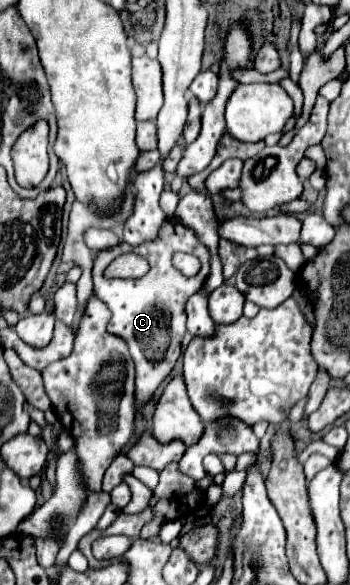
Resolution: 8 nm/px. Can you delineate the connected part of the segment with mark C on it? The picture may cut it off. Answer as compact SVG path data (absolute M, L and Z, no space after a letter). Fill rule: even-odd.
M167 218L155 240L143 242L141 246L129 246L121 242L119 246L99 250L93 254L93 294L107 304L111 310L111 318L107 322L107 332L123 338L127 342L129 354L135 362L137 370L137 404L145 404L151 400L157 392L157 386L171 374L177 358L181 356L181 340L185 334L185 304L187 300L203 286L207 274L209 274L209 248L197 238L193 228L181 224L177 218ZM135 252L149 260L151 270L143 278L135 280L107 280L103 278L103 270L111 260L115 260L119 254ZM175 252L187 252L201 260L201 270L197 276L187 278L179 270L173 268L171 256Z

